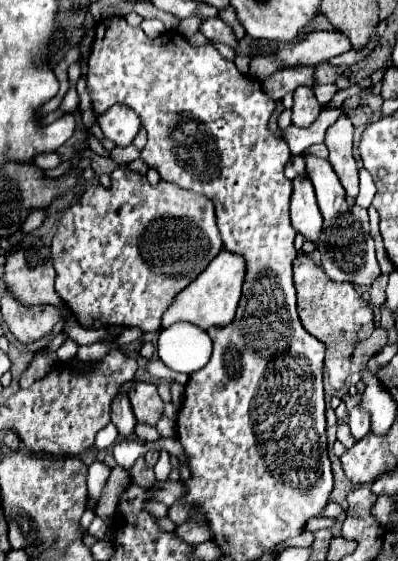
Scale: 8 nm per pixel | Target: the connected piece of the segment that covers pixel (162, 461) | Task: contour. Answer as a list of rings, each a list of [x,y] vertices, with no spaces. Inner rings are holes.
[[[161,450],[159,462],[155,464],[153,470],[155,470],[157,480],[167,480],[167,476],[169,476],[169,472],[171,472],[171,464],[169,464],[169,454],[167,454],[167,450]]]

